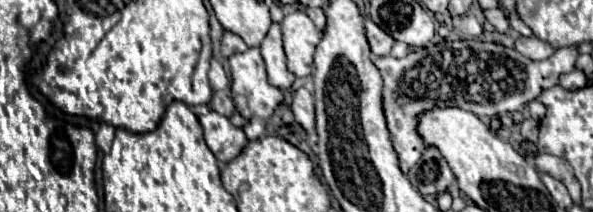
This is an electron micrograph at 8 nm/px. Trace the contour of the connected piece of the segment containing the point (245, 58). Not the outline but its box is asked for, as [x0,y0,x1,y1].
[230,47,284,141]

